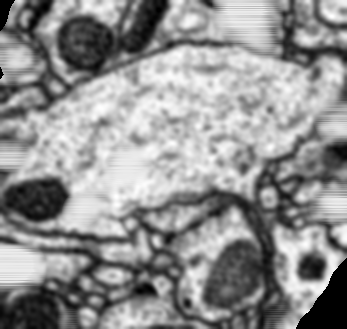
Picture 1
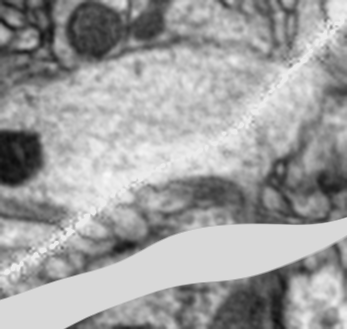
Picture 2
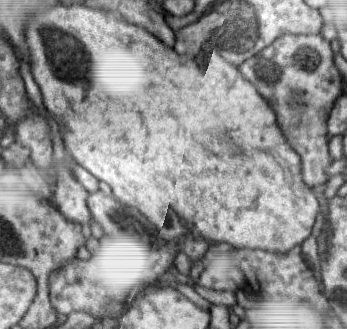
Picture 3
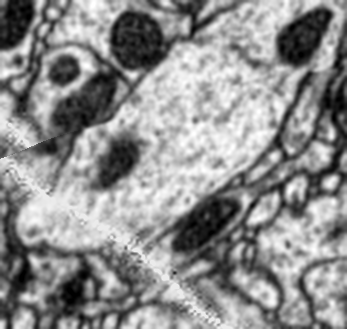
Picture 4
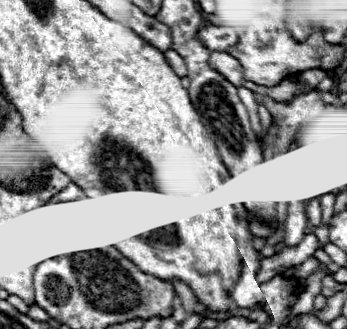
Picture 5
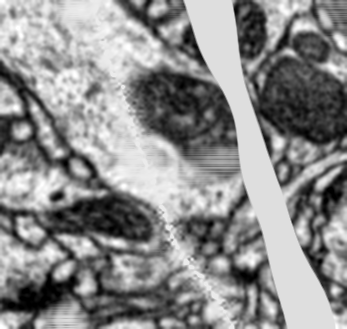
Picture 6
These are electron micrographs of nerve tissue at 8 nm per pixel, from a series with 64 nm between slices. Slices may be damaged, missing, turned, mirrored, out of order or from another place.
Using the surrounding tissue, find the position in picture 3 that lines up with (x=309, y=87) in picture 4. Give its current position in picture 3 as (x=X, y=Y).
(x=28, y=91)

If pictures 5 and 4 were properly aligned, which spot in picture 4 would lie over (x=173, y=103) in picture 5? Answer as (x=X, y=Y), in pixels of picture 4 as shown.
(x=216, y=170)

